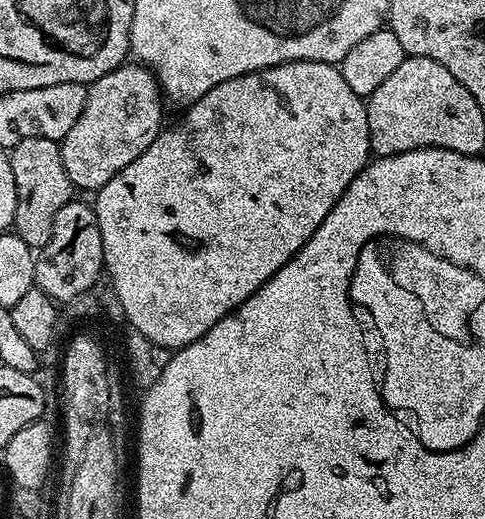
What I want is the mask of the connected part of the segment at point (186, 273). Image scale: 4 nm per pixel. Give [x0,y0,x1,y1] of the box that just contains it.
[93,60,372,350]

